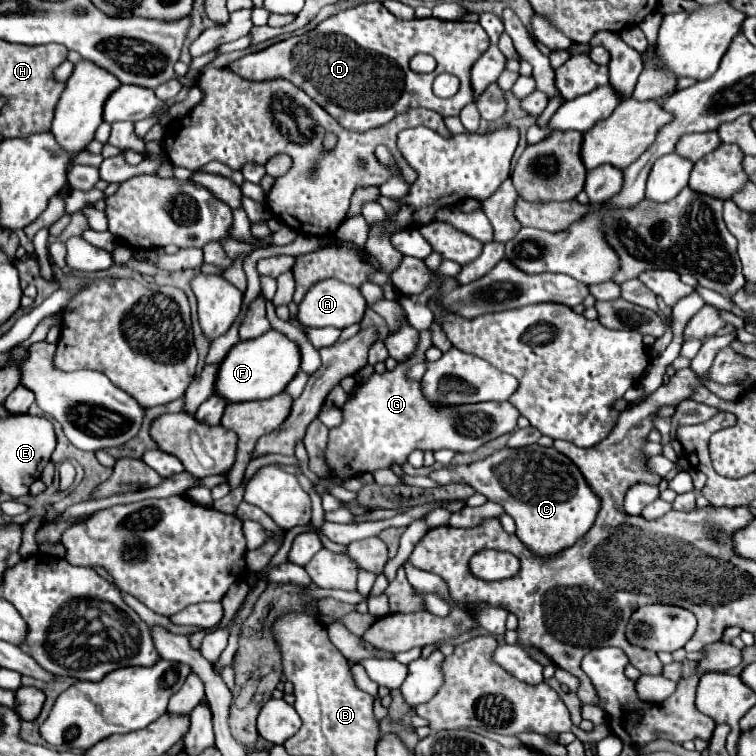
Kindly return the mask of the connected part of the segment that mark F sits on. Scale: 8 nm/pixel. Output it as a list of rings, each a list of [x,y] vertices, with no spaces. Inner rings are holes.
[[[270,328],[266,334],[262,334],[254,340],[238,342],[226,354],[226,358],[218,366],[218,374],[216,374],[216,382],[214,382],[214,394],[224,398],[228,404],[266,400],[270,396],[280,394],[298,370],[300,370],[298,346],[292,340],[288,340],[282,332]]]

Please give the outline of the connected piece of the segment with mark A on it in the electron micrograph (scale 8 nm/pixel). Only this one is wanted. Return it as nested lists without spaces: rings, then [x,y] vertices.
[[[322,280],[314,284],[302,304],[296,320],[304,326],[346,328],[360,324],[366,312],[366,300],[358,288],[350,288],[338,280]]]

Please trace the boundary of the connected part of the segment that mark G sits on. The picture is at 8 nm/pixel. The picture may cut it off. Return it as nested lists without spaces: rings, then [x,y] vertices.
[[[430,328],[420,332],[418,348],[402,364],[396,364],[394,370],[382,374],[374,372],[366,382],[356,384],[348,394],[342,406],[342,424],[330,428],[328,446],[324,450],[324,462],[328,466],[326,476],[320,476],[318,482],[312,482],[316,494],[326,494],[330,488],[322,482],[342,486],[346,480],[356,478],[364,472],[376,472],[382,468],[392,468],[394,464],[402,466],[408,460],[408,454],[414,450],[440,450],[450,448],[454,452],[474,452],[482,444],[508,434],[516,428],[520,412],[510,402],[478,402],[478,404],[460,404],[460,406],[440,406],[432,404],[424,394],[422,386],[416,380],[408,378],[408,370],[426,360],[426,350],[432,346]]]

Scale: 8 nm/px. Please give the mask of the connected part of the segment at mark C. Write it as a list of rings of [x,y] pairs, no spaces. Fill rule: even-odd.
[[[540,444],[502,448],[470,466],[432,470],[430,478],[438,484],[466,482],[488,500],[502,504],[516,522],[516,536],[538,556],[552,556],[582,538],[592,528],[602,504],[572,460],[556,448]]]

